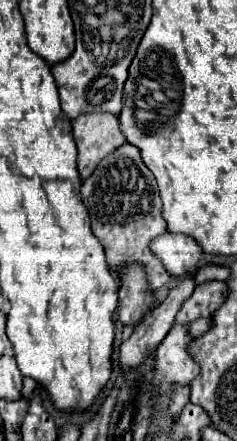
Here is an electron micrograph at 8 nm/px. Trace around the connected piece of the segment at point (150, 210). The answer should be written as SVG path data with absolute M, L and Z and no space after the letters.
M124 143L104 157L92 177L82 183L82 201L90 211L92 231L100 239L112 271L124 261L140 261L146 265L150 289L158 289L170 281L170 273L164 265L160 265L158 257L152 257L152 251L148 249L152 239L166 231L166 221L162 217L162 201L156 179L142 163L140 149Z

